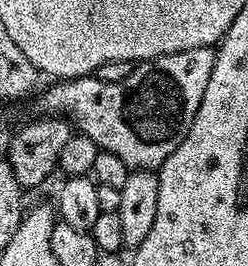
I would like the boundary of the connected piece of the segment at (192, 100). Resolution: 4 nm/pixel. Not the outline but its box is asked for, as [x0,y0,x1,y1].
[39,47,215,169]

